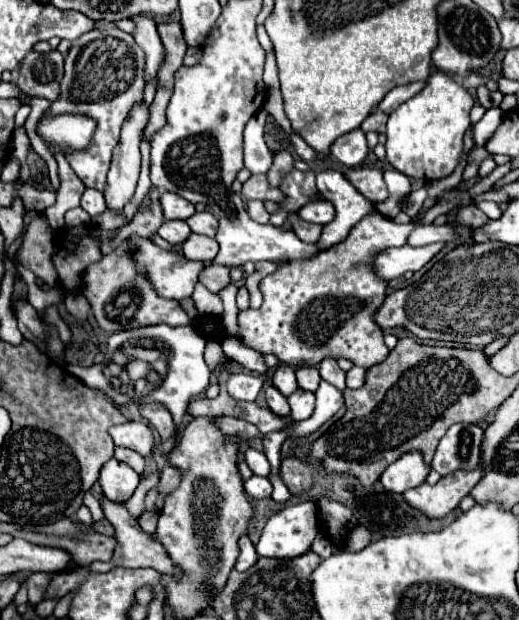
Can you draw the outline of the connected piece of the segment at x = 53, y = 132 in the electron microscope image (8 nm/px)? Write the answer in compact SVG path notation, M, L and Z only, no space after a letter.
M43 114L41 122L37 124L39 136L47 144L59 144L61 150L65 146L71 148L87 148L91 142L95 130L95 120L87 116L75 116L75 114L65 114L51 118L49 114Z

